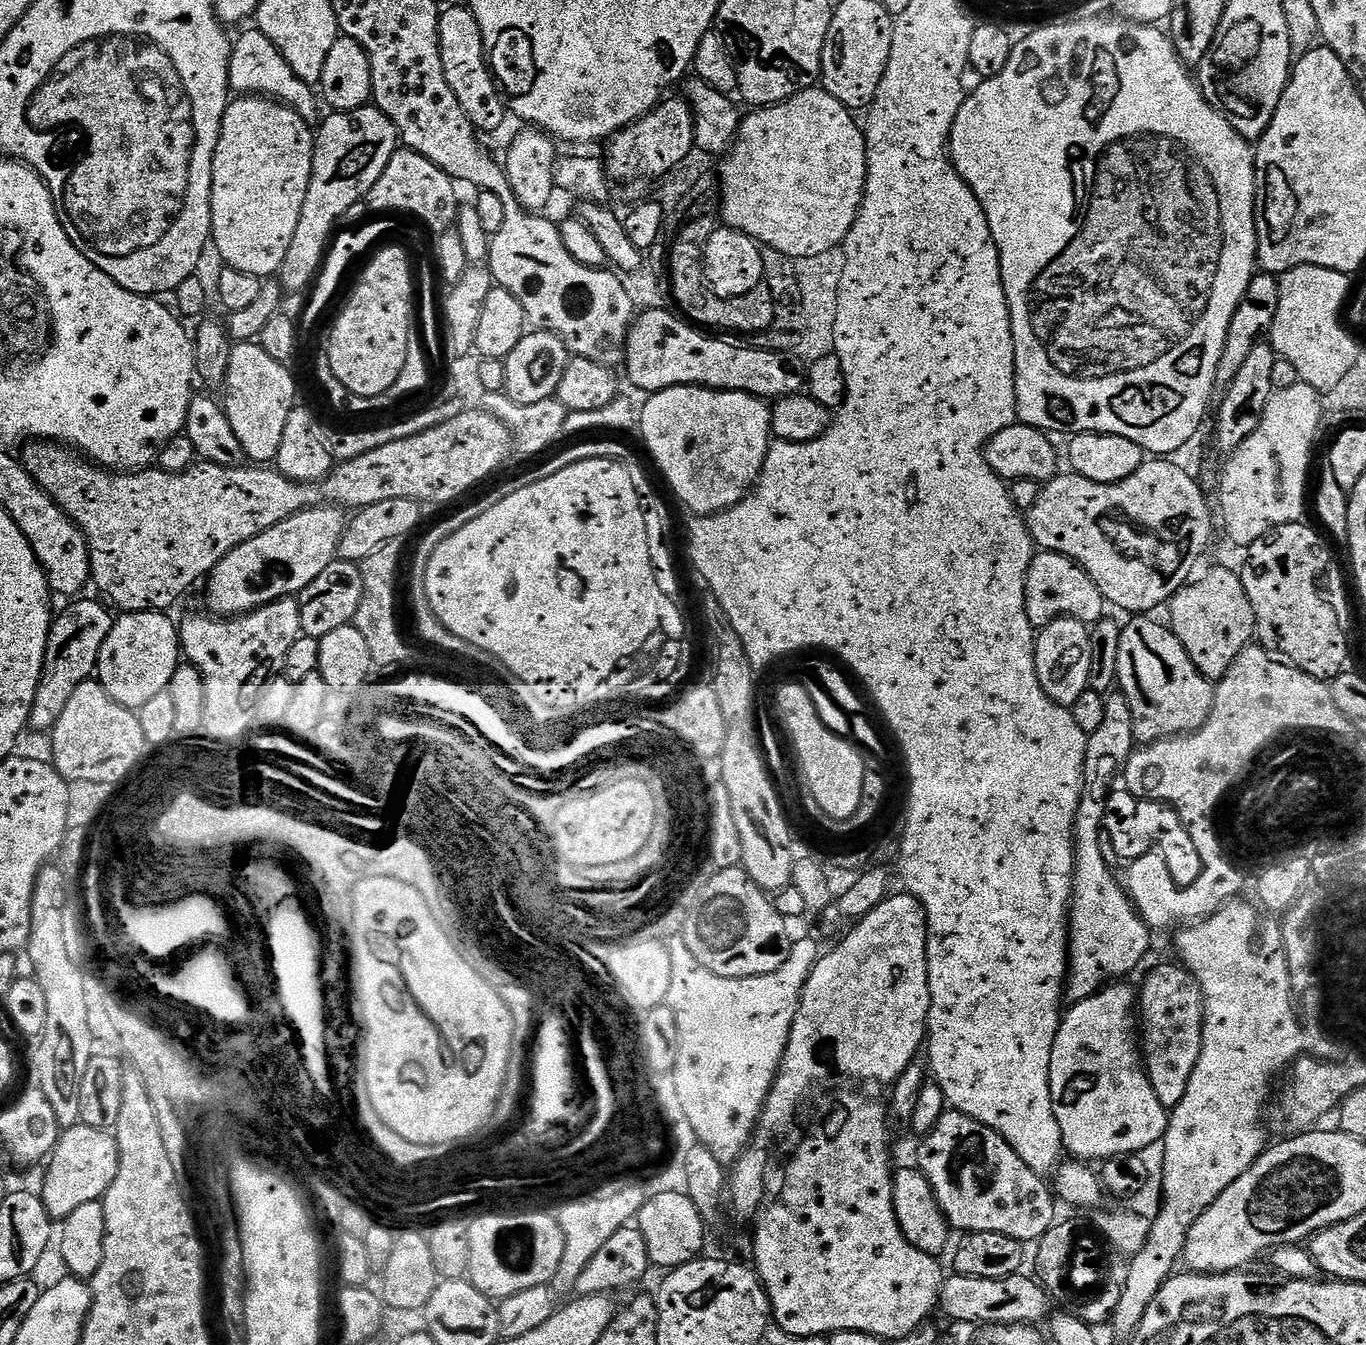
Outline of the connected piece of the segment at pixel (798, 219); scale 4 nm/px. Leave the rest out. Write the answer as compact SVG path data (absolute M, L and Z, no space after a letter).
M823 86L807 88L805 92L795 92L789 100L781 104L770 104L757 107L743 117L740 121L740 132L736 135L736 143L728 149L726 155L719 161L720 174L718 173L718 192L720 188L720 212L724 215L723 223L729 228L744 232L749 238L759 245L784 249L784 252L792 252L792 256L812 256L812 252L825 252L841 247L850 234L850 226L858 218L858 210L864 201L866 190L866 174L868 173L868 151L864 141L863 127L858 123L853 113L838 98L834 98Z

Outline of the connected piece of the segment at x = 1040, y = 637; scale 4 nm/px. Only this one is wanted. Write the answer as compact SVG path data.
M1068 616L1050 622L1036 634L1034 666L1038 670L1038 682L1042 690L1055 704L1071 708L1082 694L1089 691L1090 682L1090 628L1080 620Z

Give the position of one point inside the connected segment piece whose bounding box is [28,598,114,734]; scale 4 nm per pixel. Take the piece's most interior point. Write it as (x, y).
(74, 647)

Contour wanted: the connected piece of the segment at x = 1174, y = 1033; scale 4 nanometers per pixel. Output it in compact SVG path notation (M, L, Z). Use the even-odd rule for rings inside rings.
M1160 964L1150 969L1144 985L1138 988L1138 1036L1142 1041L1142 1059L1150 1086L1154 1086L1154 1094L1158 1094L1158 1102L1169 1110L1182 1102L1182 1094L1186 1094L1186 1086L1190 1086L1190 1074L1194 1074L1194 1066L1202 1050L1204 1029L1204 997L1200 995L1198 982L1187 968L1176 964Z

